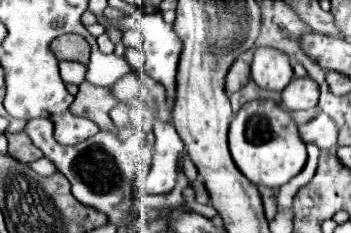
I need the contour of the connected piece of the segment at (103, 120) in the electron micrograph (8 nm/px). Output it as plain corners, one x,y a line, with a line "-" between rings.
82,81
80,91
76,95
76,101
72,103
72,113
92,119
102,131
114,133
118,139
124,139
122,129
114,125
110,119
110,109
116,107
116,97
112,95
110,87
98,87
90,85
88,81

